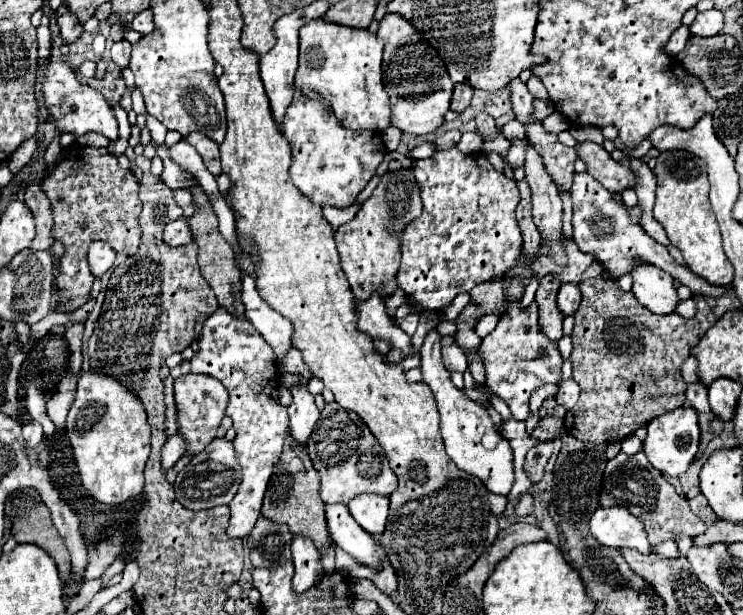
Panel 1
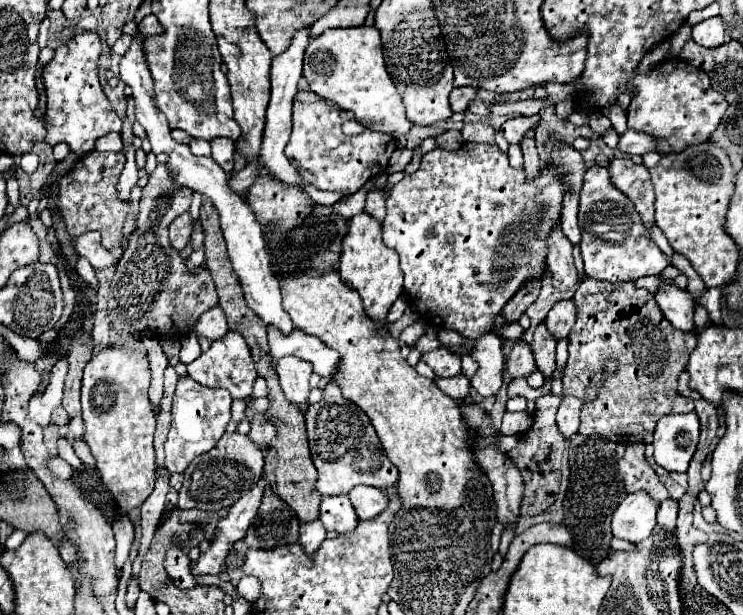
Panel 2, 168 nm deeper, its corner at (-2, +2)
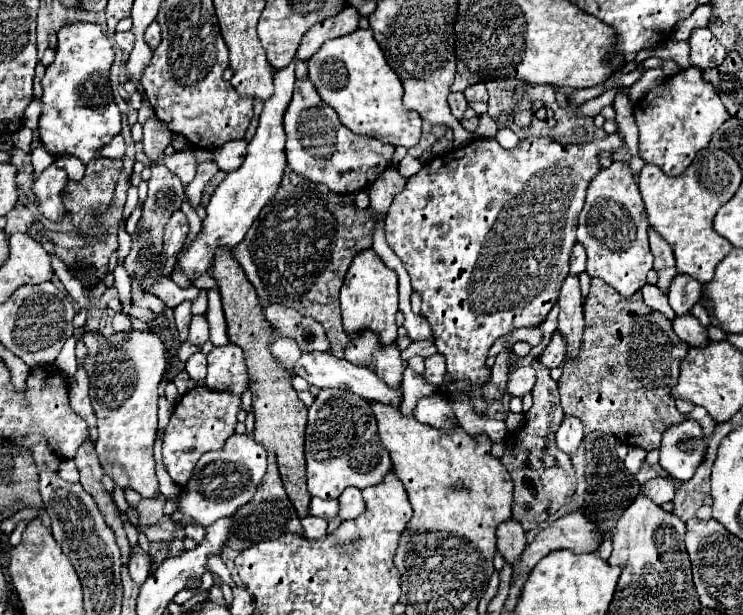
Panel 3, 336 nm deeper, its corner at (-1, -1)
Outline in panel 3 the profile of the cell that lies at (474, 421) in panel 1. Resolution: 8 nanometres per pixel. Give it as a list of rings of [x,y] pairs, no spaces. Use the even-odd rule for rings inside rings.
[[[512,518],[508,520],[508,524],[500,524],[496,534],[498,534],[498,552],[508,564],[516,564],[526,548],[526,536],[522,526]]]

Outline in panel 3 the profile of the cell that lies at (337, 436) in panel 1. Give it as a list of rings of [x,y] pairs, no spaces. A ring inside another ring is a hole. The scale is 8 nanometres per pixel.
[[[320,390],[314,404],[308,408],[306,426],[306,480],[312,496],[332,500],[346,486],[360,490],[384,480],[392,460],[378,438],[378,426],[368,400],[346,390]]]

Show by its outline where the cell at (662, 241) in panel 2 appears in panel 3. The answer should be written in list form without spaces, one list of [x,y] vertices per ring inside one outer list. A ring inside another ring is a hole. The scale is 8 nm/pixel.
[[[676,274],[676,278],[670,284],[670,306],[676,314],[690,314],[690,310],[694,308],[694,304],[700,300],[702,294],[702,284],[696,282],[690,276],[680,276]]]

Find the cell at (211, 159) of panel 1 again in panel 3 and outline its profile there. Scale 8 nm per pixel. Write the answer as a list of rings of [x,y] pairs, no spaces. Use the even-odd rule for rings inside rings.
[[[234,140],[234,142],[226,142],[222,148],[214,150],[214,160],[218,162],[220,170],[230,172],[240,168],[240,164],[244,162],[246,156],[246,140]]]

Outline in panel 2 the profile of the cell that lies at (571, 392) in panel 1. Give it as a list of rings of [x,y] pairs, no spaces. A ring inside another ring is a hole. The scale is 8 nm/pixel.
[[[563,397],[561,399],[559,411],[557,411],[557,427],[565,439],[569,439],[573,433],[577,433],[579,411],[581,411],[581,401],[577,397]]]

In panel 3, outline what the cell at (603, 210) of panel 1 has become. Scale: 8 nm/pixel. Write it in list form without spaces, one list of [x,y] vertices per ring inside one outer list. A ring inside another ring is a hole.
[[[612,162],[610,168],[600,170],[600,174],[590,182],[586,204],[578,218],[576,238],[588,254],[586,272],[590,276],[602,278],[624,298],[642,290],[654,258],[648,246],[648,216],[636,176],[628,162]]]

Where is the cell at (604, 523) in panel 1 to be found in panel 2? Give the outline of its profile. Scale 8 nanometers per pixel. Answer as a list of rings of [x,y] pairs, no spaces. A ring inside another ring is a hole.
[[[645,491],[627,495],[613,511],[613,519],[611,519],[613,537],[631,543],[641,543],[647,537],[651,537],[655,529],[657,507],[659,505],[651,501],[651,497]]]

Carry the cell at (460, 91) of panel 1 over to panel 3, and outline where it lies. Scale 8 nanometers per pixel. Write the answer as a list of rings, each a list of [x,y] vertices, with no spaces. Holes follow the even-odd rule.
[[[452,92],[452,94],[448,96],[448,104],[450,104],[450,110],[452,110],[454,118],[456,118],[456,120],[462,120],[464,110],[468,108],[468,102],[466,102],[464,94],[462,94],[462,92]]]

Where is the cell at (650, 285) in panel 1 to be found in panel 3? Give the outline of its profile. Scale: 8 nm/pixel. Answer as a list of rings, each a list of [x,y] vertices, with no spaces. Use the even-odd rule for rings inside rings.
[[[692,314],[676,316],[672,324],[674,324],[674,332],[676,332],[684,342],[688,342],[690,346],[700,348],[700,346],[708,346],[708,344],[710,344],[710,338],[708,338],[706,328],[704,328],[704,326],[698,322],[698,318],[694,318]]]

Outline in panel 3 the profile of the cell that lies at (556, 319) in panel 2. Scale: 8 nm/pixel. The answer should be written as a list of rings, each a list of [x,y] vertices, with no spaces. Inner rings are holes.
[[[556,332],[556,334],[552,336],[550,346],[548,346],[548,348],[544,350],[544,354],[540,356],[540,362],[542,362],[548,370],[552,370],[552,368],[562,366],[564,358],[566,358],[566,344],[562,344],[562,338],[560,338],[558,332]]]

